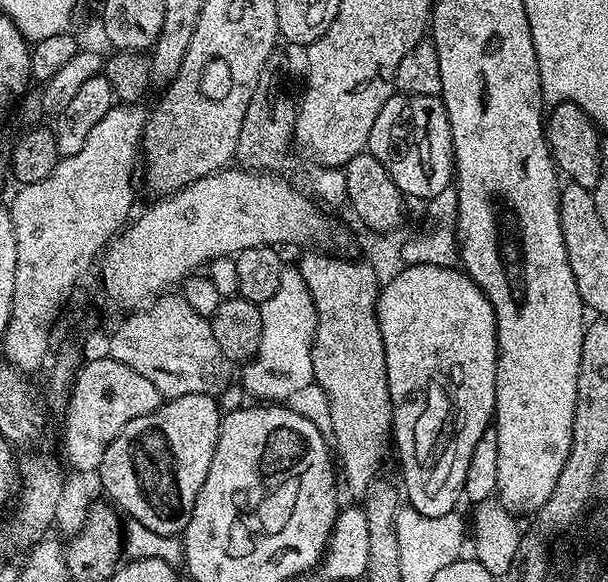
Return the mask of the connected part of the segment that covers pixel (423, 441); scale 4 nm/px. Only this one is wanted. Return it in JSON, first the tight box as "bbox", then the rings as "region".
{"bbox":[376,265,496,516],"region":[[[405,265],[392,279],[383,283],[380,299],[376,302],[376,315],[382,332],[382,344],[386,352],[386,376],[392,401],[392,436],[395,453],[400,453],[400,470],[404,473],[403,493],[406,502],[413,511],[422,516],[445,516],[457,509],[462,502],[464,485],[466,484],[466,468],[470,468],[470,456],[474,456],[474,447],[494,422],[496,412],[496,313],[490,300],[484,295],[480,283],[475,282],[463,269]]]}

